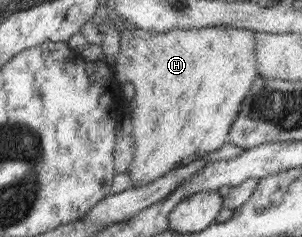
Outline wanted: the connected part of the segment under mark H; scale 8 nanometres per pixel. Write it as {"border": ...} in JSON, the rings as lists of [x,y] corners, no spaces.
{"border":[[[120,20],[117,27],[121,27],[121,36],[120,51],[114,59],[114,77],[122,84],[132,83],[136,90],[130,116],[133,148],[136,150],[132,164],[125,173],[132,177],[132,188],[138,188],[228,144],[232,123],[238,117],[252,84],[260,76],[255,56],[255,31],[214,26],[172,28],[156,33],[125,25]]]}

